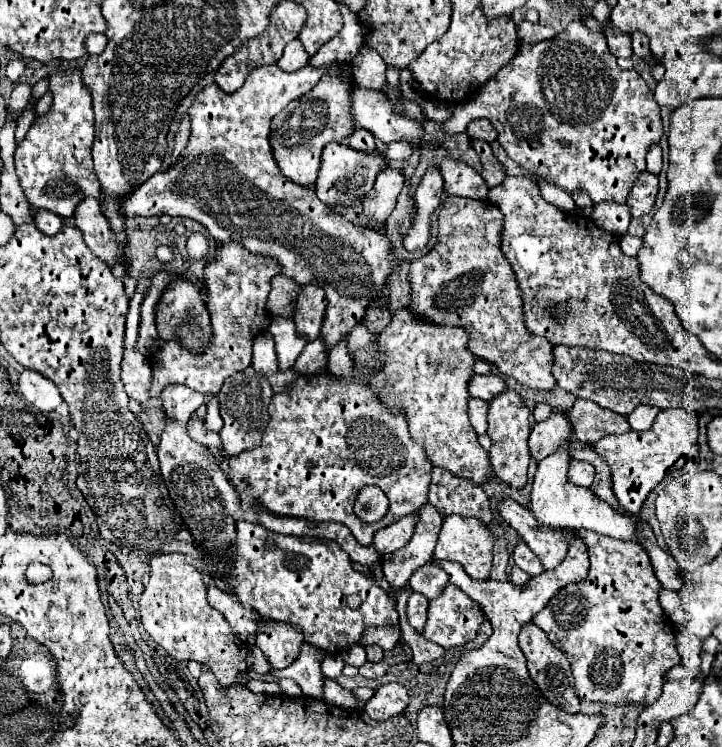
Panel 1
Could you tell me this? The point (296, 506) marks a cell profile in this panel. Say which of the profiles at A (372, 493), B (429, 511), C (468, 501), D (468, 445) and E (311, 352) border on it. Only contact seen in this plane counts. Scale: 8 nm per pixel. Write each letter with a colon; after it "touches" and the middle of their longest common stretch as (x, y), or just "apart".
A: touches (357, 496)
B: touches (420, 507)
C: touches (429, 484)
D: touches (396, 414)
E: touches (312, 374)

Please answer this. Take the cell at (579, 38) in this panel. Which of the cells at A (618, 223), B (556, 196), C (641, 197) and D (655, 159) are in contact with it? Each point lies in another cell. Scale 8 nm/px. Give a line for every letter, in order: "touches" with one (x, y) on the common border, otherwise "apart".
A: touches (610, 201)
B: touches (554, 184)
C: touches (632, 185)
D: touches (646, 153)

